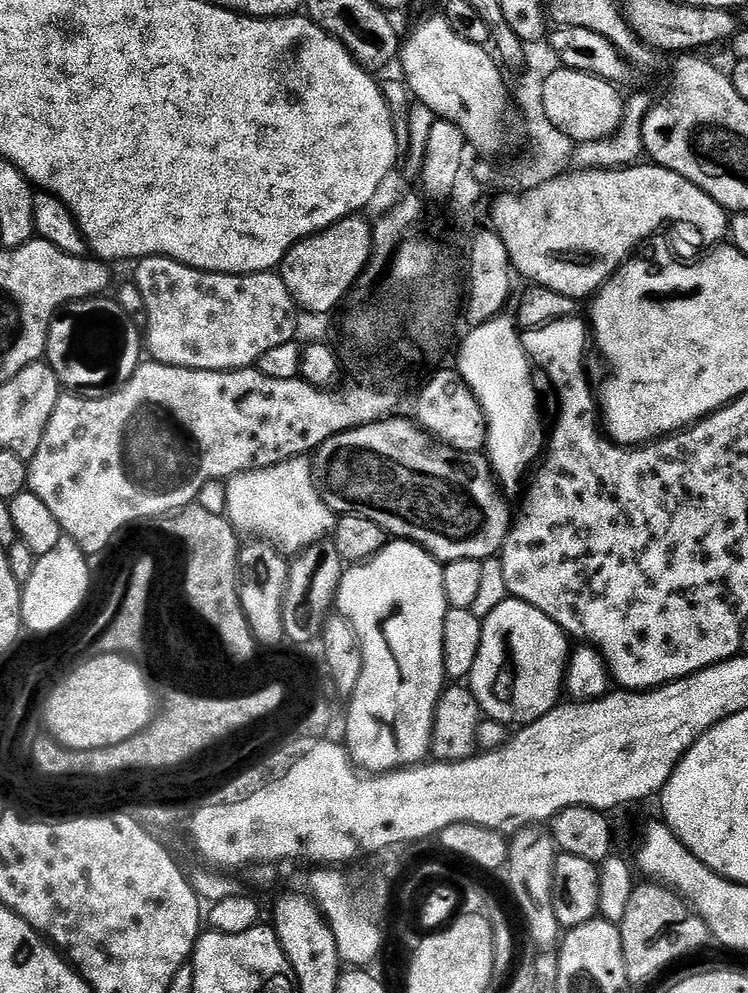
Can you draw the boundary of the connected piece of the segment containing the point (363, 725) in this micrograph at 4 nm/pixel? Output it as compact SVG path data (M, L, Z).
M393 539L385 543L384 549L374 554L370 560L362 564L353 564L345 567L344 577L340 579L340 585L336 591L335 607L339 615L345 616L360 638L360 653L362 654L362 674L358 678L358 686L352 691L348 708L348 740L346 747L352 758L352 763L372 774L391 772L398 768L406 768L413 764L427 761L432 747L432 727L434 726L434 710L441 692L446 687L444 674L444 655L442 654L442 626L448 613L448 599L446 590L442 586L442 574L444 573L440 561L435 560L424 548L417 544L411 544L408 540Z

